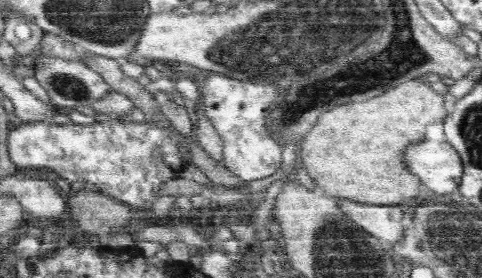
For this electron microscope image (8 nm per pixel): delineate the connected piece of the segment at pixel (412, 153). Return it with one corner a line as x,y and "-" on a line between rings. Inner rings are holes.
419,140
415,147
408,148
408,168
420,176
422,184
436,194
450,194
459,187
463,175
463,160
446,141
438,143

